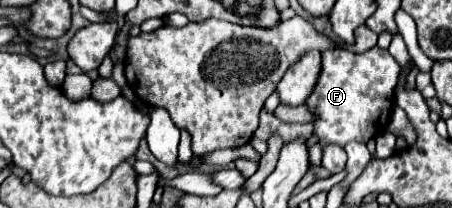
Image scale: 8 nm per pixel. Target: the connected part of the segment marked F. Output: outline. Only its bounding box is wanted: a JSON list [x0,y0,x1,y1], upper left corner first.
[307,47,399,165]

